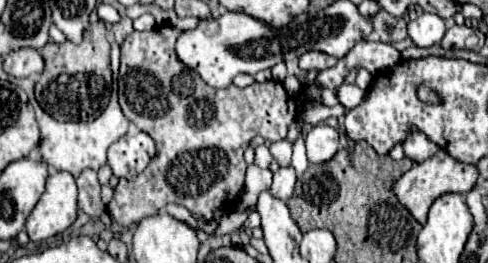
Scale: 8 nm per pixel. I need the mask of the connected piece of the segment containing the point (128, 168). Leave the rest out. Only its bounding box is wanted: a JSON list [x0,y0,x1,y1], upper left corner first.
[109,134,155,178]

